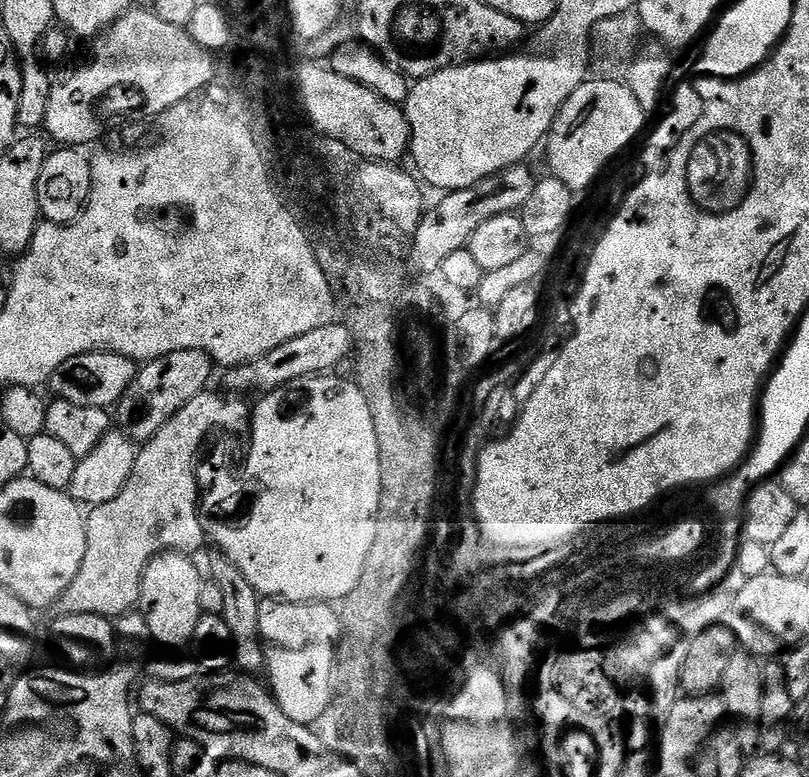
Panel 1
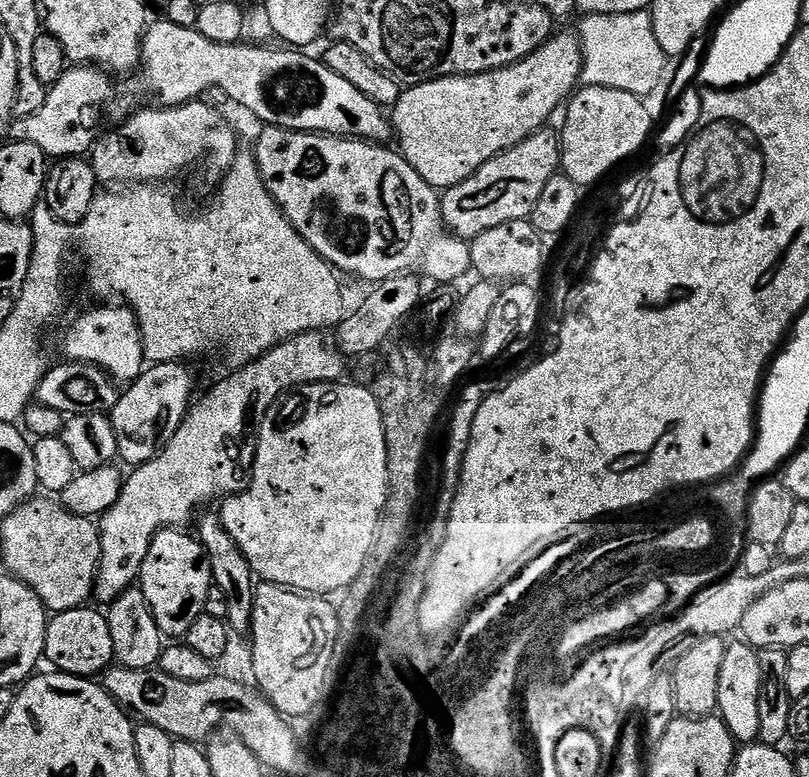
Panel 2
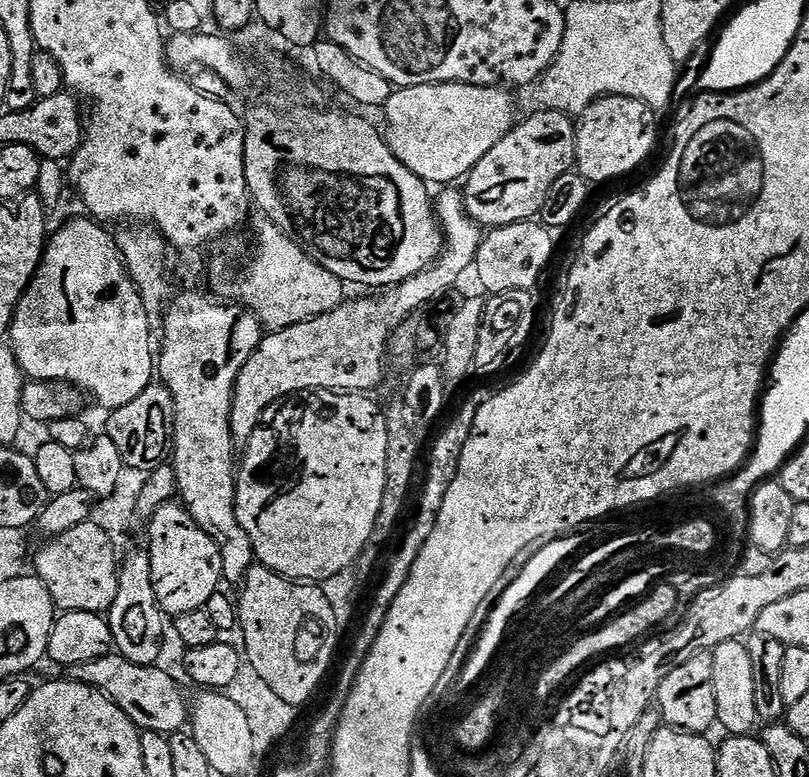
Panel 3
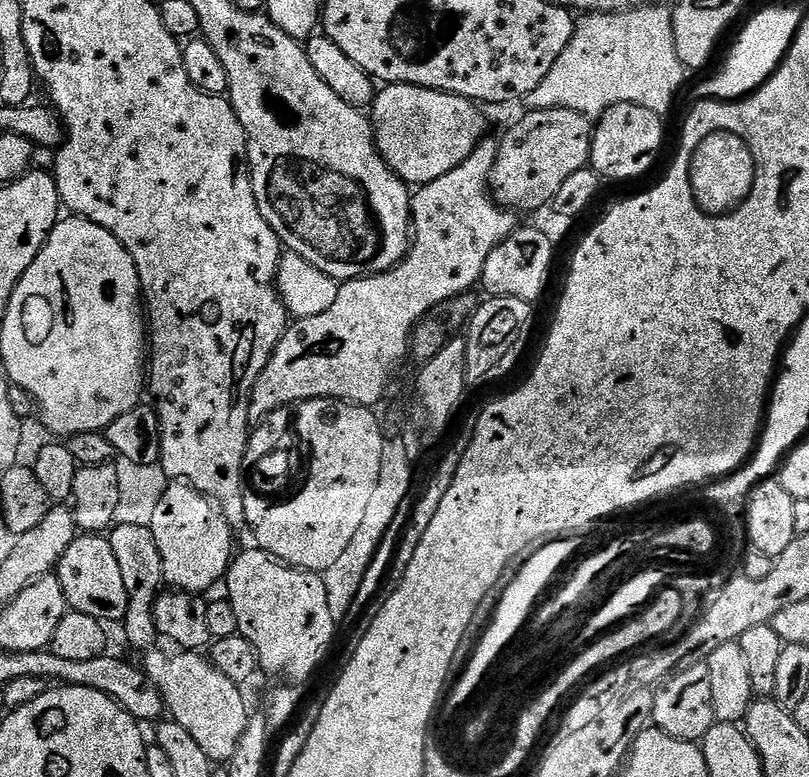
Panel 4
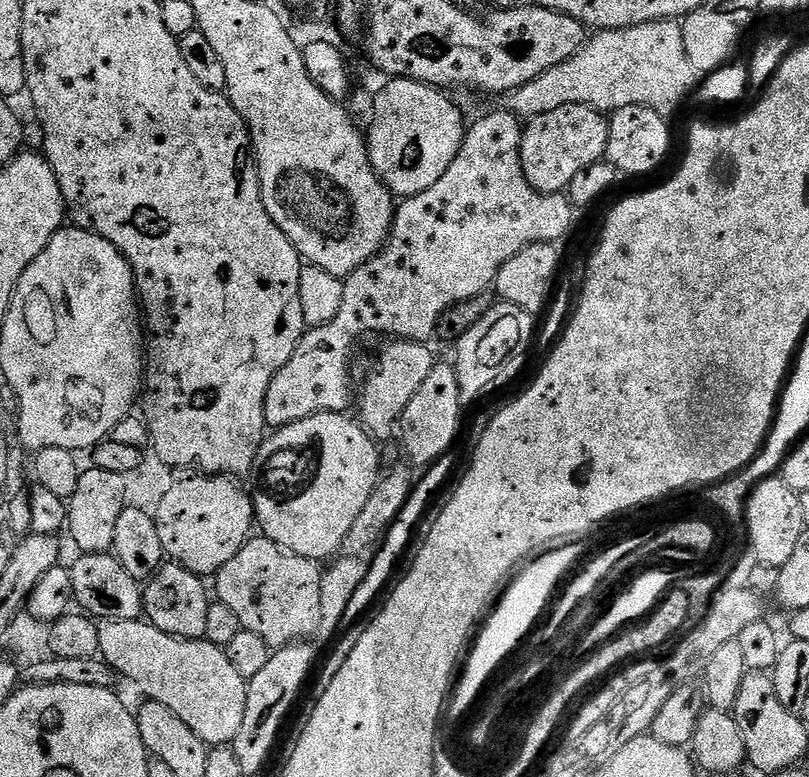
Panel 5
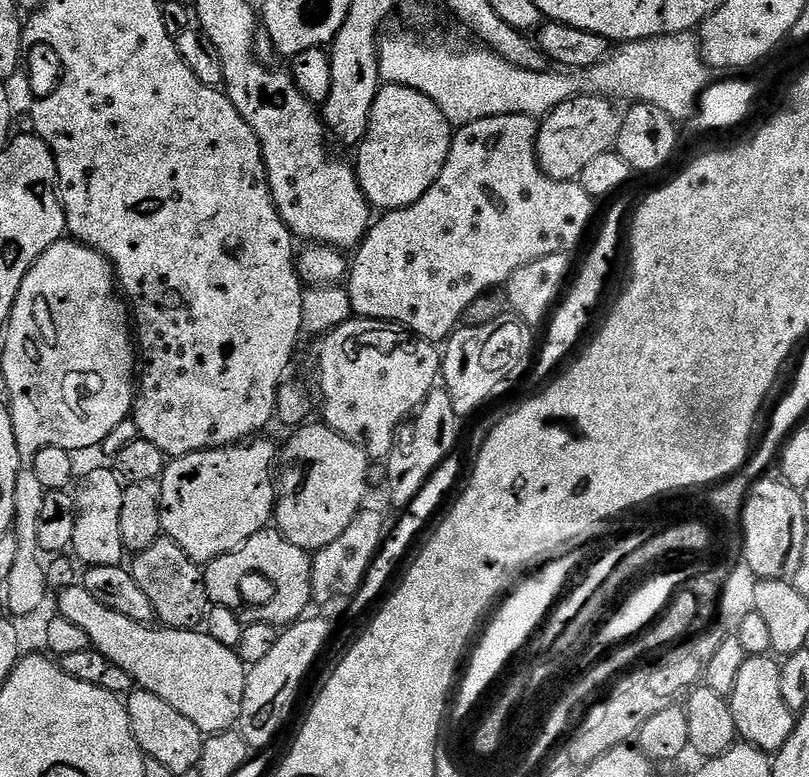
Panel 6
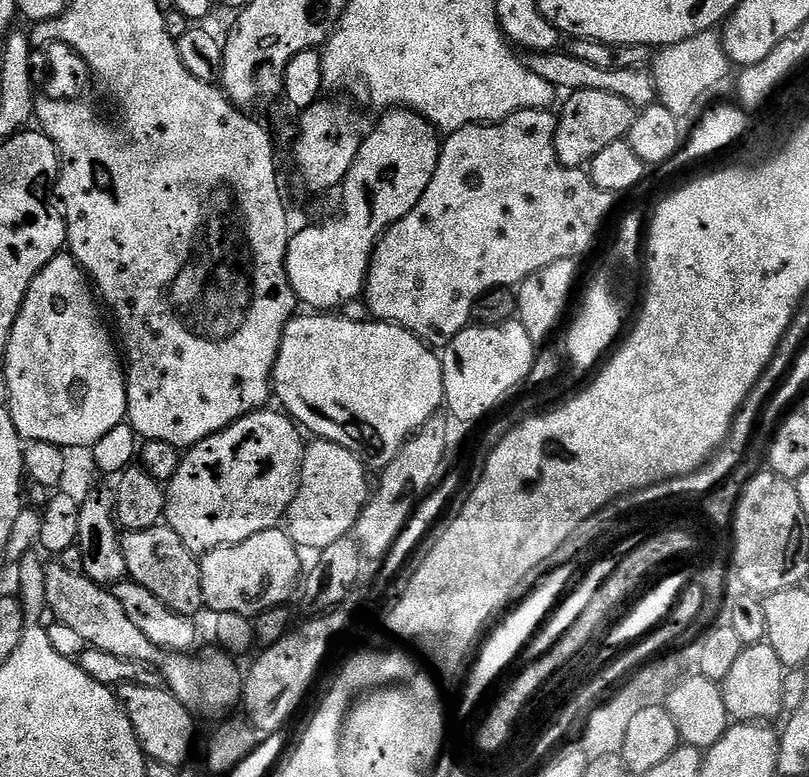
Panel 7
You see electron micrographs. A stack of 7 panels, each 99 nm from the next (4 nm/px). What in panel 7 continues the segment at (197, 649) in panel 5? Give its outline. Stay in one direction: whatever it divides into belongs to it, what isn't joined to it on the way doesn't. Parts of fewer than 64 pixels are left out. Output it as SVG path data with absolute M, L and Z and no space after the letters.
M63 562L49 563L45 567L45 580L47 611L53 612L56 615L53 617L59 623L71 626L83 638L87 647L155 666L168 691L174 693L178 702L182 702L182 706L194 714L228 712L235 704L237 707L241 703L242 672L236 669L237 661L227 652L215 650L189 654L169 652L154 646L154 642L150 642L150 638L146 638L146 634L142 634L142 630L130 622L130 614L122 610L122 602L118 602L115 591L105 585L95 584L83 571L70 570Z

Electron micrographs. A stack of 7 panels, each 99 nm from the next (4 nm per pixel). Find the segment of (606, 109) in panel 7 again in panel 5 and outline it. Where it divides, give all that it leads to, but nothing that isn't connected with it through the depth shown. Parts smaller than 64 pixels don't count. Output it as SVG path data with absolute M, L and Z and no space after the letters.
M585 104L558 106L550 114L538 114L523 125L522 170L528 184L540 192L563 193L586 166L601 163L608 154L609 117Z

